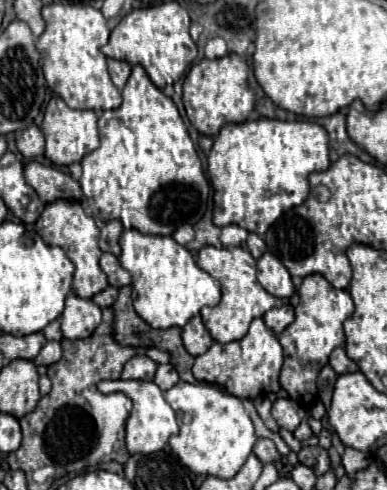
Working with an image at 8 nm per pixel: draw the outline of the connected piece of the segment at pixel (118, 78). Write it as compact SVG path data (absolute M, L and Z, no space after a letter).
M109 59L109 75L113 79L113 83L123 89L123 85L127 83L129 75L131 75L131 65L127 61L117 61L117 59Z

